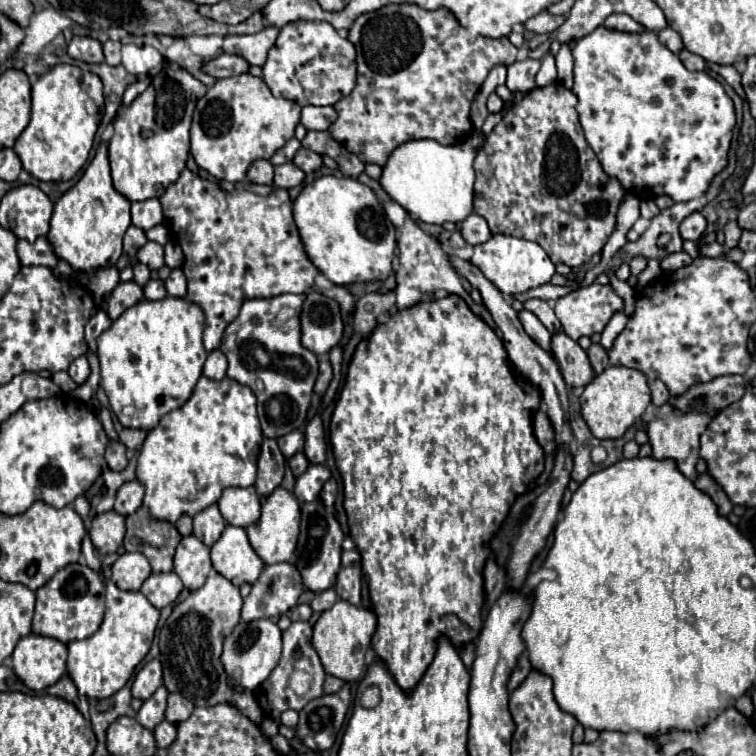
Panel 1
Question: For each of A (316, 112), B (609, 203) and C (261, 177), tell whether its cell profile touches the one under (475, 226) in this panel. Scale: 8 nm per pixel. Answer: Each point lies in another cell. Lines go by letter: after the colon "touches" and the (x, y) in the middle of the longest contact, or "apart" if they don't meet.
A: apart
B: touches (486, 221)
C: apart

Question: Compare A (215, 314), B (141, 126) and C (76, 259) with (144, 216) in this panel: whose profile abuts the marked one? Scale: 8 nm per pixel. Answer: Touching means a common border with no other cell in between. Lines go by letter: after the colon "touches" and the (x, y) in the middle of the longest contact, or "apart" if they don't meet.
A: touches (161, 208)
B: touches (145, 199)
C: touches (130, 214)

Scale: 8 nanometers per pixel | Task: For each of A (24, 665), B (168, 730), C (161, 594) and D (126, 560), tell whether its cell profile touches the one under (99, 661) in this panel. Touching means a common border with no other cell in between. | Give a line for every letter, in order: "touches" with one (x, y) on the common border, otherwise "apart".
A: touches (67, 652)
B: apart
C: touches (148, 600)
D: touches (120, 588)

